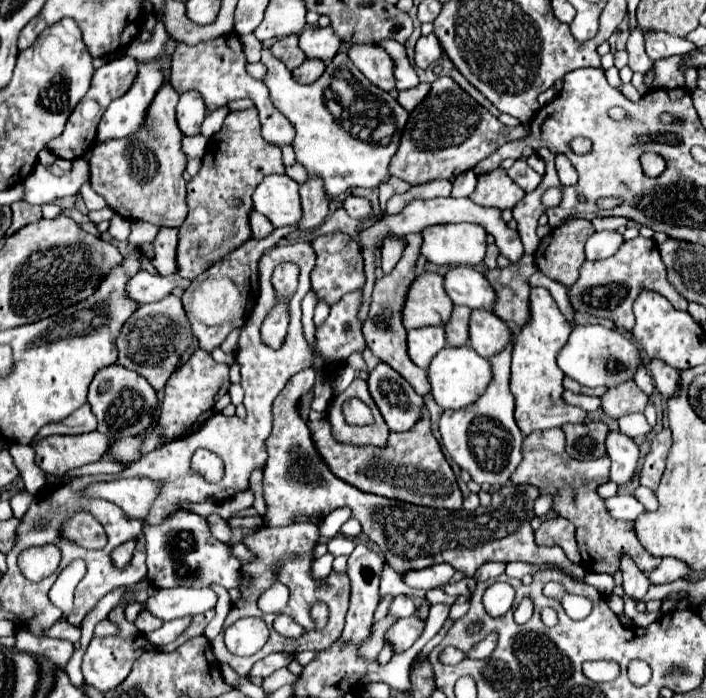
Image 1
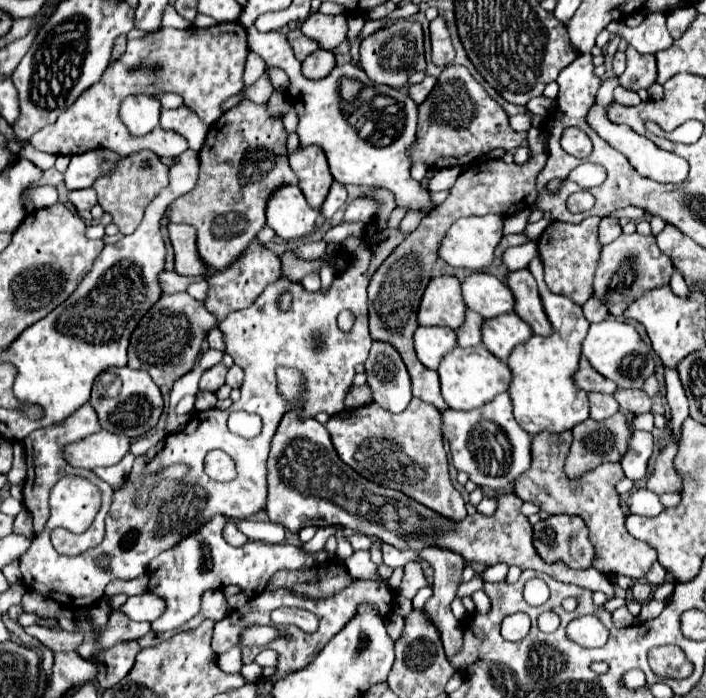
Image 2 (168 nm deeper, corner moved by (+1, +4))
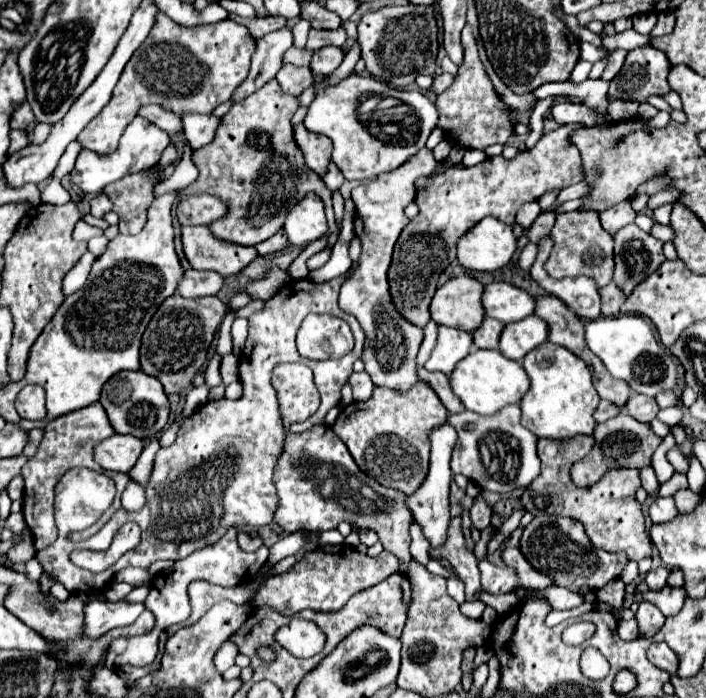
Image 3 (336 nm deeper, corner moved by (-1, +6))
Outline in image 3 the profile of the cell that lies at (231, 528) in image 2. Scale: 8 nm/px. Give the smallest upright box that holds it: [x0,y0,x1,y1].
[239,533,263,551]

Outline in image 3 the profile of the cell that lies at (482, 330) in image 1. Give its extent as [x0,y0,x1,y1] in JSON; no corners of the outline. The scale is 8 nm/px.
[499,317,549,359]

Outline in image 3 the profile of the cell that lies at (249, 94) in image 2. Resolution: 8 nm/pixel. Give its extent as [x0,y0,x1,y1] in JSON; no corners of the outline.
[283,47,311,65]

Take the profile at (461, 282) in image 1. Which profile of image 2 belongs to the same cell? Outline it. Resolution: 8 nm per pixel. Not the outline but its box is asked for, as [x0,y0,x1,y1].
[461,271,515,319]

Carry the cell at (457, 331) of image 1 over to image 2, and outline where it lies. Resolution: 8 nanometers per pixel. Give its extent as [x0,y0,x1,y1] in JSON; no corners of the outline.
[455,309,483,347]

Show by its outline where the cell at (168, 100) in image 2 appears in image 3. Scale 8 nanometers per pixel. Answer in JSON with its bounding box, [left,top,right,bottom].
[183,113,217,149]

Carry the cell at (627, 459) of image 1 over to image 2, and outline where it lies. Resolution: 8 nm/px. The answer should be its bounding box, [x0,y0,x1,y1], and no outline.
[621,431,653,481]

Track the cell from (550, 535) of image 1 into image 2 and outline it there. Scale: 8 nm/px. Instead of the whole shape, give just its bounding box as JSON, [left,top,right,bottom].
[533,515,593,569]

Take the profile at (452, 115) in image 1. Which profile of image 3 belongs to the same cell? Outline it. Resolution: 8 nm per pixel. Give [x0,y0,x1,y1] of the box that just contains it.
[437,25,513,149]

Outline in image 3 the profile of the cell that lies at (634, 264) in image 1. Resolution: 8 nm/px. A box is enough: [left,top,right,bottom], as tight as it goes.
[613,223,665,295]

